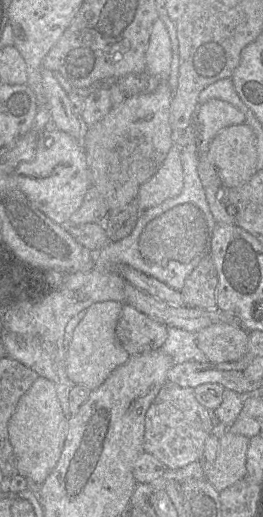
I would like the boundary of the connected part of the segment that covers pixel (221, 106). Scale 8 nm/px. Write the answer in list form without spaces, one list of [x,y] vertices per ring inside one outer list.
[[[220,99],[199,105],[195,114],[198,155],[207,153],[214,137],[224,128],[246,123],[245,115],[235,106]]]

